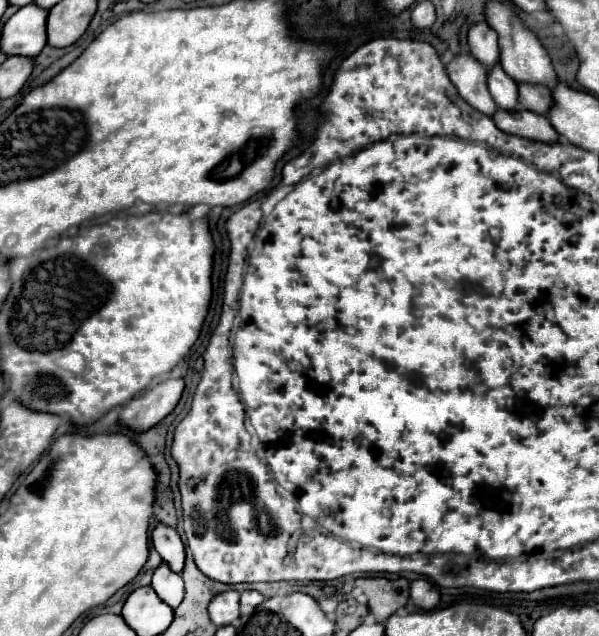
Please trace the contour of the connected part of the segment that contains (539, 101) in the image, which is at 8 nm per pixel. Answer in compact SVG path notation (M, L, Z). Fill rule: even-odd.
M518 83L518 107L520 109L546 115L550 105L552 105L552 95L548 87L540 87L540 83Z

